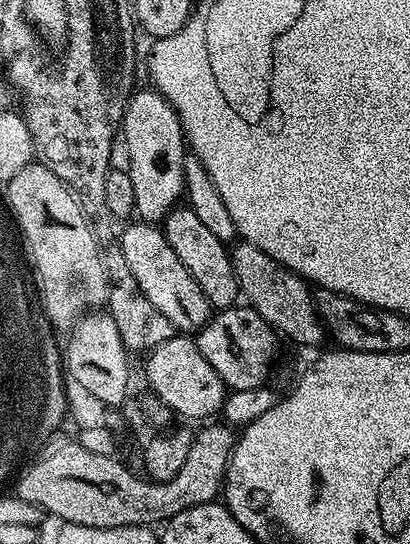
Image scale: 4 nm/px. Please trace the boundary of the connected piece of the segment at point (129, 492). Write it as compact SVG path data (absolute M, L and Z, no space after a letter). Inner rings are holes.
M213 421L193 436L191 453L183 469L169 483L137 479L120 458L83 449L80 441L61 443L42 450L33 464L17 479L18 499L31 501L46 516L54 515L61 523L95 527L145 526L164 524L171 517L195 505L207 505L222 494L229 459L233 456L235 431L224 421Z

